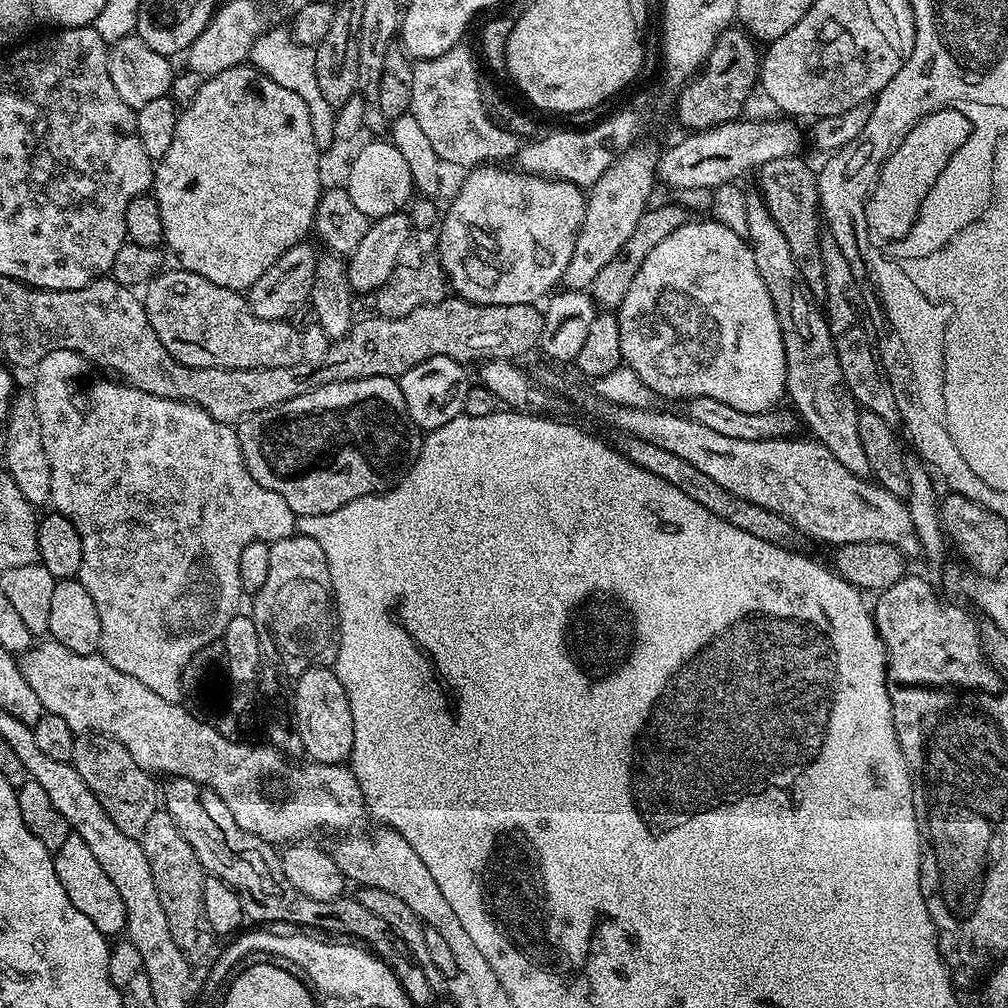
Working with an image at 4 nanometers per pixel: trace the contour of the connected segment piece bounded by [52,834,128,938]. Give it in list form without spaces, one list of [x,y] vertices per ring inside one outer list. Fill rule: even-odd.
[[[70,834],[66,842],[62,842],[60,849],[52,857],[54,870],[58,874],[58,882],[62,882],[62,890],[66,890],[66,898],[98,926],[98,930],[106,938],[116,938],[127,929],[126,906],[122,902],[122,894],[118,894],[118,886],[110,882],[105,871],[98,866],[98,858],[94,858],[94,850],[82,842],[82,838]]]

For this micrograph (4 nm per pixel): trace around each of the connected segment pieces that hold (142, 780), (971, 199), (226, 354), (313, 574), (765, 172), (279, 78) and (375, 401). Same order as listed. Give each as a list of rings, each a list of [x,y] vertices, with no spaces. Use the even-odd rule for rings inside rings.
[[[86,732],[77,735],[70,761],[82,774],[86,786],[94,790],[94,798],[102,802],[102,807],[111,821],[123,834],[139,838],[142,830],[146,830],[146,822],[158,811],[158,784],[153,777],[134,758],[130,758],[130,750],[122,746],[112,736],[102,732]]]
[[[974,102],[960,104],[960,108],[968,112],[972,123],[970,139],[968,144],[964,144],[964,148],[960,148],[960,156],[956,156],[956,160],[948,164],[948,172],[940,176],[940,184],[936,184],[931,196],[927,197],[927,204],[924,204],[922,213],[925,221],[921,221],[919,226],[914,226],[915,231],[911,232],[911,236],[908,236],[904,243],[906,256],[922,256],[940,246],[954,230],[958,230],[962,224],[978,216],[980,210],[990,200],[992,190],[996,190],[996,174],[992,172],[992,168],[994,168],[994,142],[1000,142],[996,140],[998,138],[996,132],[1004,128],[1002,112],[1000,108],[980,108],[980,104]]]
[[[161,271],[148,281],[142,299],[154,334],[179,364],[191,368],[273,368],[303,361],[301,329],[292,322],[258,318],[244,292],[218,286],[196,272],[175,271]]]
[[[293,534],[273,540],[268,544],[270,550],[270,570],[262,590],[251,597],[250,615],[254,626],[258,626],[260,651],[267,663],[276,665],[285,677],[301,676],[311,668],[326,668],[335,665],[338,646],[340,645],[340,622],[336,618],[336,597],[332,594],[330,570],[326,566],[326,554],[314,538]]]
[[[794,155],[774,158],[774,162],[763,164],[758,170],[760,176],[758,192],[764,197],[764,205],[766,210],[770,210],[770,218],[774,218],[774,222],[778,222],[778,230],[786,234],[786,242],[790,242],[790,254],[794,254],[802,278],[806,278],[812,293],[820,298],[824,295],[824,271],[820,253],[822,231],[820,185],[814,168],[800,159],[799,155]]]
[[[269,27],[264,35],[254,42],[250,64],[263,76],[268,76],[274,82],[278,82],[278,86],[286,86],[290,94],[298,94],[298,98],[306,102],[306,110],[310,110],[310,126],[314,130],[314,142],[321,150],[328,150],[328,147],[336,140],[338,112],[330,106],[330,102],[326,102],[326,98],[322,98],[322,90],[318,90],[315,47],[299,44],[287,27]]]
[[[379,376],[378,378],[327,384],[321,388],[315,388],[313,392],[302,394],[298,398],[290,398],[290,402],[282,402],[273,408],[245,416],[243,420],[239,421],[236,436],[240,440],[242,458],[252,477],[262,486],[266,486],[266,490],[274,490],[274,494],[282,494],[282,498],[286,498],[286,506],[290,506],[290,510],[295,512],[297,517],[301,517],[310,514],[330,514],[330,510],[338,510],[338,506],[346,506],[346,502],[354,502],[363,496],[373,496],[375,492],[387,492],[404,477],[405,472],[418,458],[422,432],[406,410],[406,398],[402,398],[399,383],[391,376]]]

